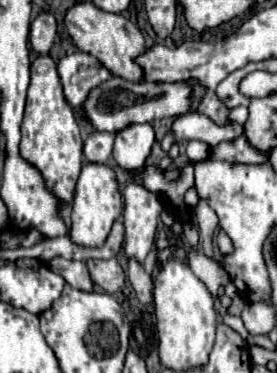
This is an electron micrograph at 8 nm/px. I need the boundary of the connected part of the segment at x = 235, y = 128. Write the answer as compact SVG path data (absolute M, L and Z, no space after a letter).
M187 112L187 114L175 118L171 130L161 140L161 148L163 148L163 152L169 152L169 148L181 140L187 140L187 142L201 140L213 148L221 142L237 140L241 134L243 134L243 126L237 122L217 124L201 112Z

